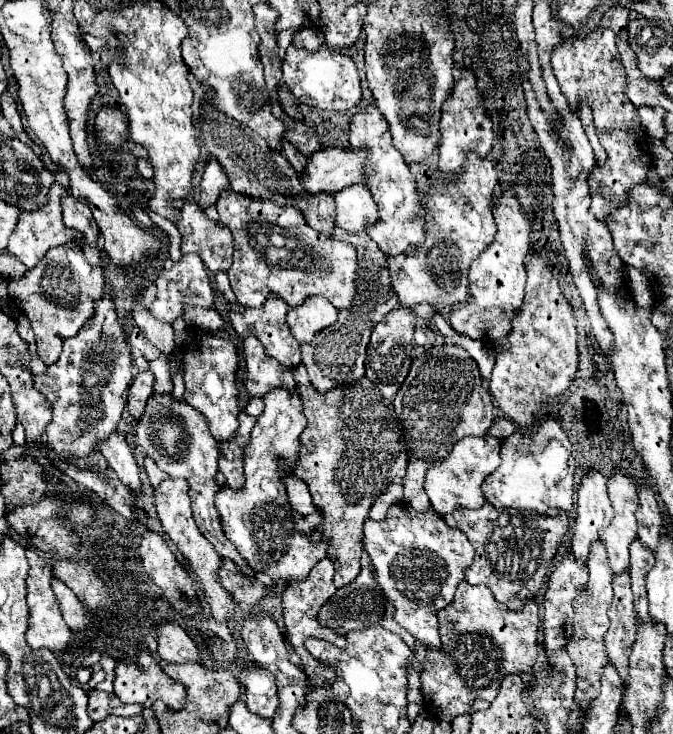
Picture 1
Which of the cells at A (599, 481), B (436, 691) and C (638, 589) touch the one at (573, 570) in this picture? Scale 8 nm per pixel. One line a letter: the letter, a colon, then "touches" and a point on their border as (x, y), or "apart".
A: touches (575, 559)
B: touches (540, 623)
C: apart

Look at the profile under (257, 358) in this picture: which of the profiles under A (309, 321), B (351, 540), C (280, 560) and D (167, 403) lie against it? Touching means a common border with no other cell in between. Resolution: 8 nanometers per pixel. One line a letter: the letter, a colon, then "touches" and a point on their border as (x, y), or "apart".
A: apart
B: touches (294, 380)
C: touches (278, 388)
D: apart

